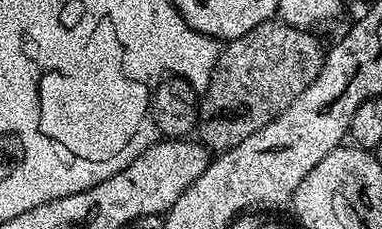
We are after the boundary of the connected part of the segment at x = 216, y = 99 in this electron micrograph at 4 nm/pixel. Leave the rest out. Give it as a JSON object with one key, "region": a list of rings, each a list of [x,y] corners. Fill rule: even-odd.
{"region":[[[278,19],[264,20],[253,30],[241,34],[241,38],[226,41],[222,45],[219,61],[215,63],[215,69],[209,74],[211,85],[201,92],[201,107],[197,112],[198,139],[208,149],[226,150],[245,142],[249,134],[257,134],[273,118],[277,118],[301,94],[308,84],[311,84],[319,76],[325,55],[324,45],[319,45],[319,40],[314,36],[315,32],[302,28],[293,28]]]}

